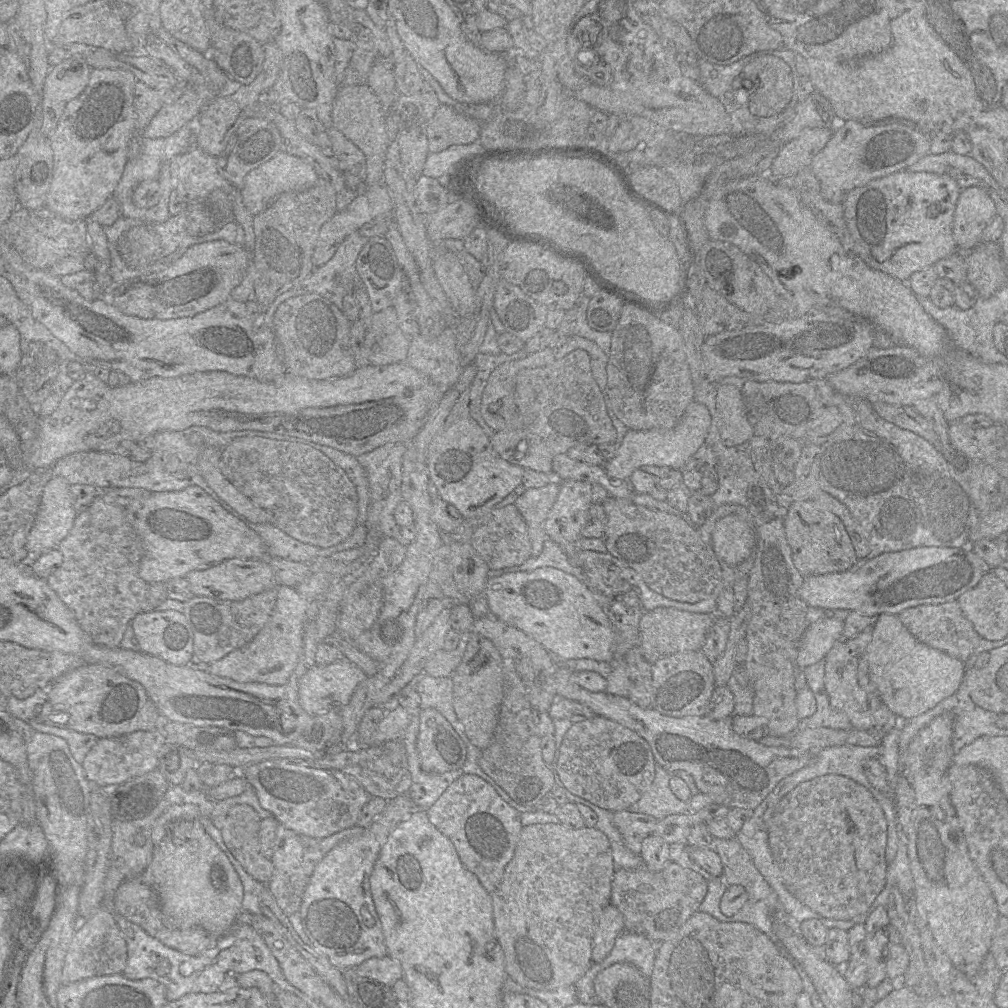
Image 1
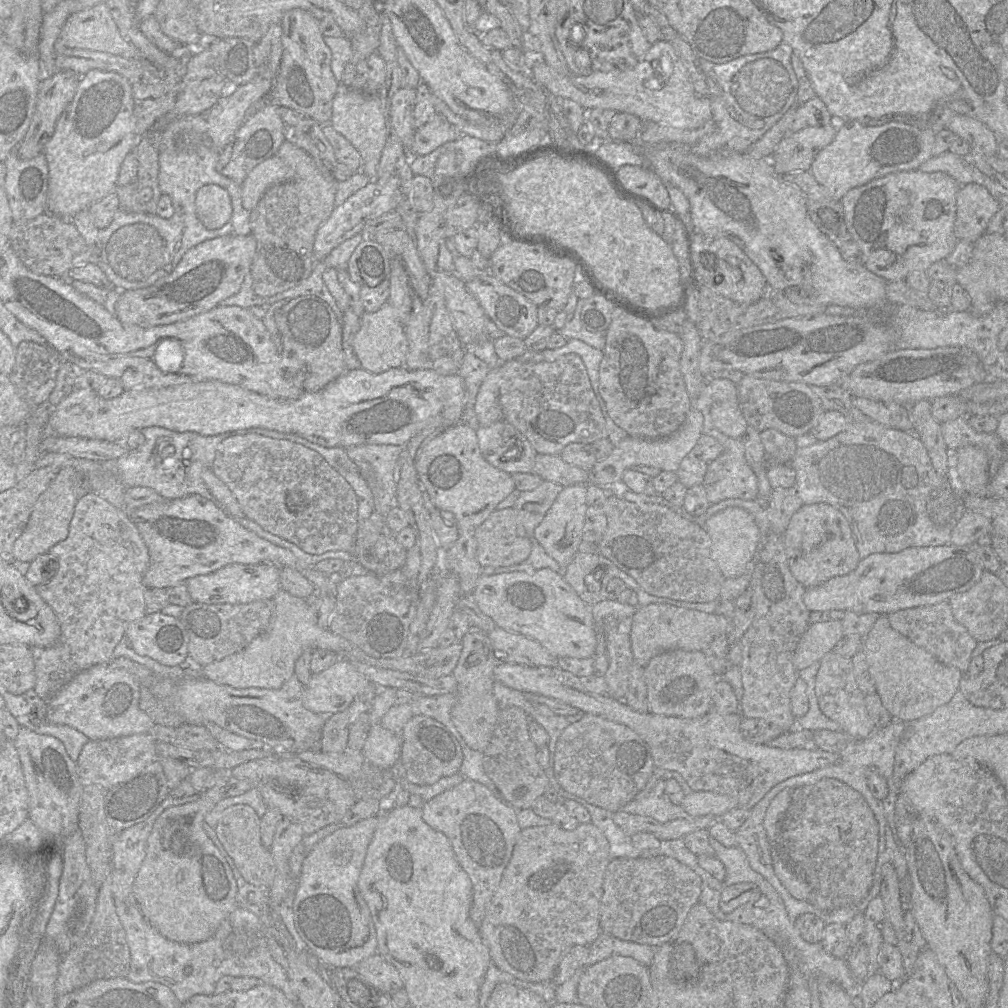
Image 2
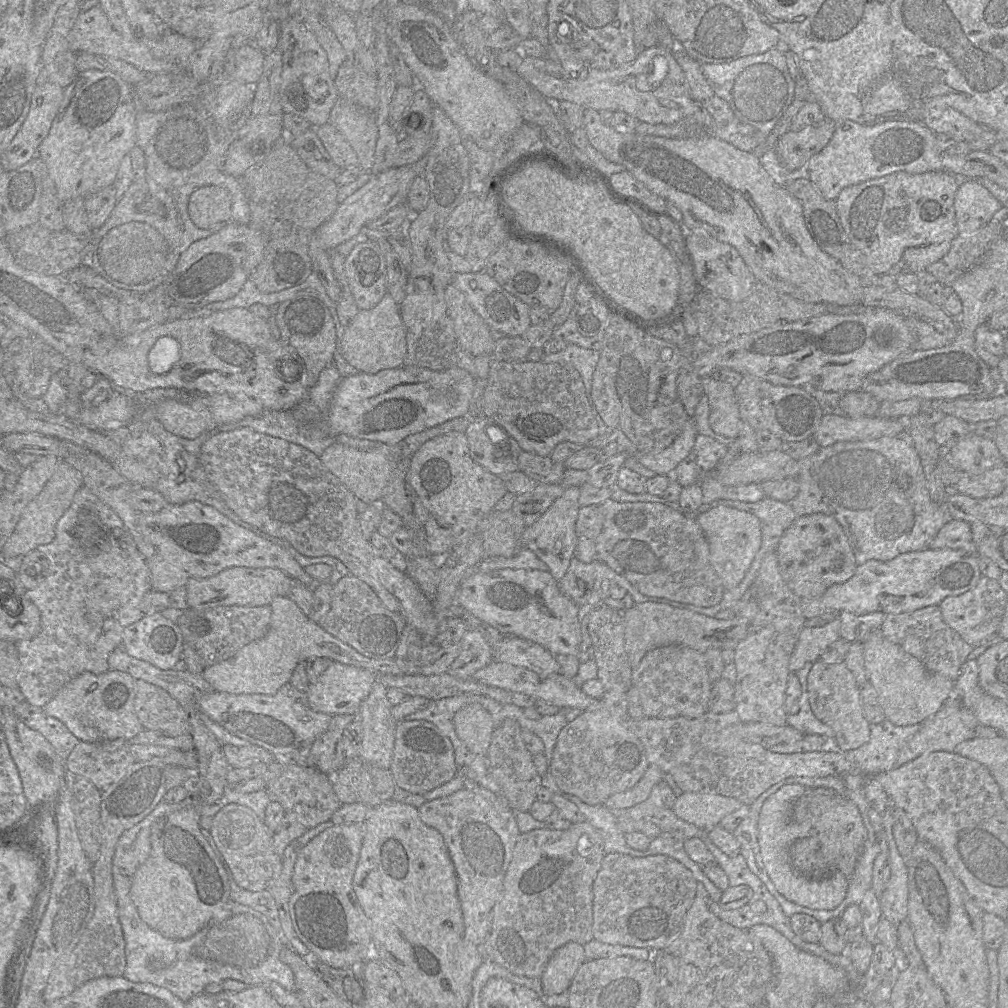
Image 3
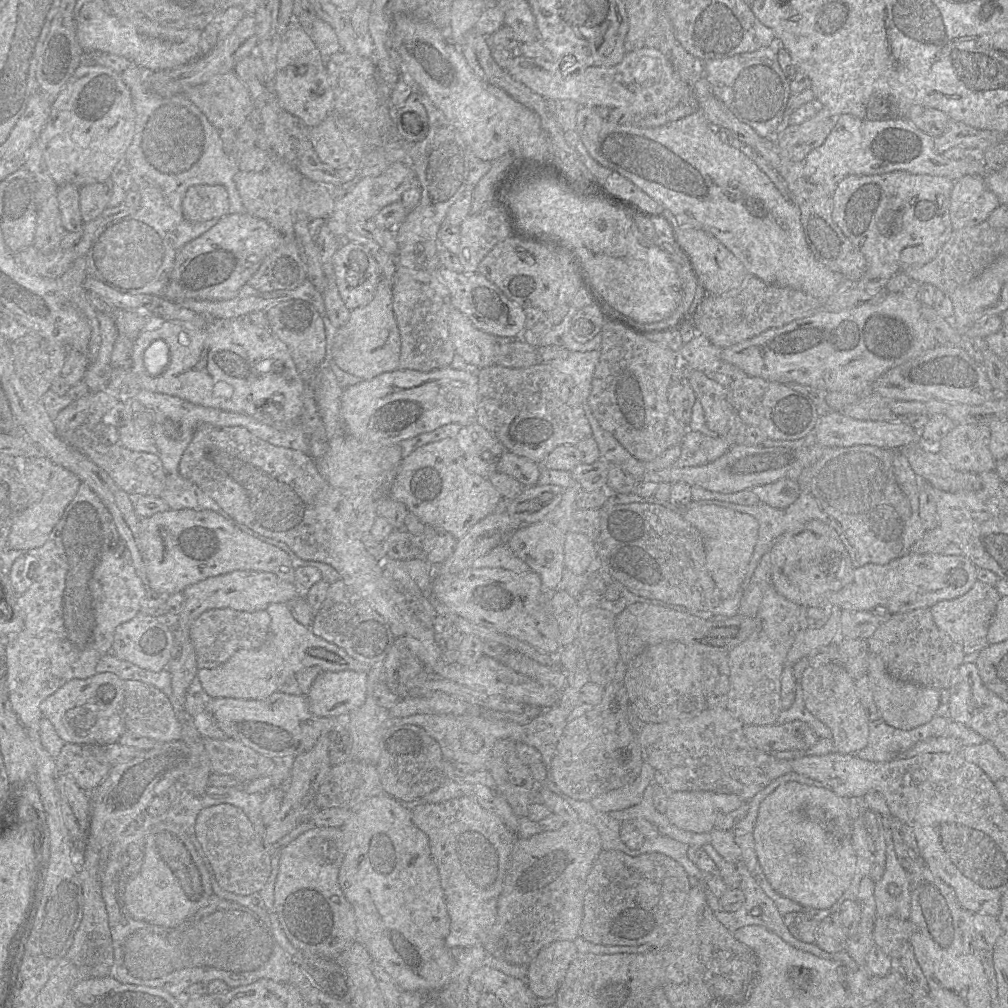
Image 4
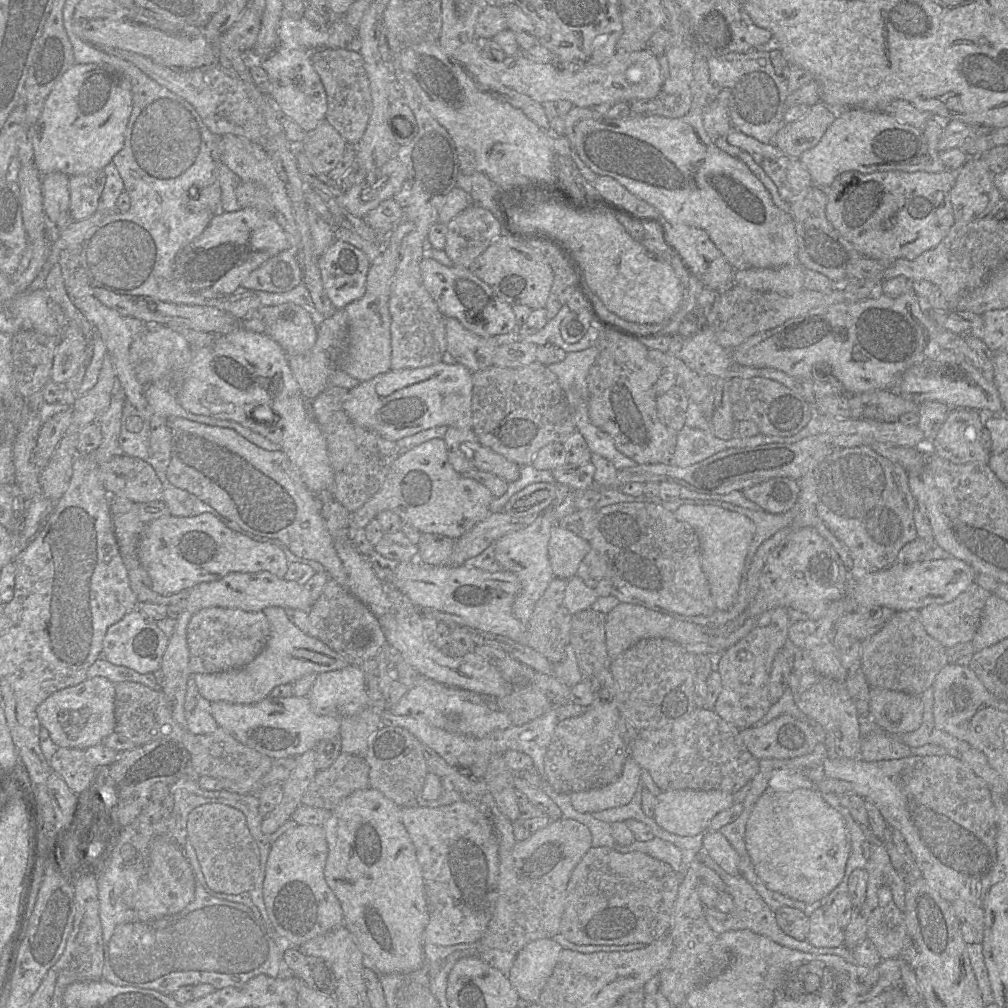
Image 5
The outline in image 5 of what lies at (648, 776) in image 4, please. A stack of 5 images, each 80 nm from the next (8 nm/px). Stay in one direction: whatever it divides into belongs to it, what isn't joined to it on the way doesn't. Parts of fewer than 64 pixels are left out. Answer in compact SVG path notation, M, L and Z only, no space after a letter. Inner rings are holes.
M630 757L626 760L622 773L613 782L589 790L570 793L570 801L575 810L580 813L595 813L605 809L628 804L641 786L641 767Z

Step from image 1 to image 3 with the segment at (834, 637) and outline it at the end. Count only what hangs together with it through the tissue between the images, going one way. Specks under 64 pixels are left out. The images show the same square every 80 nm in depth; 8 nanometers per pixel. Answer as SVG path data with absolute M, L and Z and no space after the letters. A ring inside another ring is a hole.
M839 618L821 627L803 627L790 657L790 671L795 672L808 662L816 662L827 647L839 638Z

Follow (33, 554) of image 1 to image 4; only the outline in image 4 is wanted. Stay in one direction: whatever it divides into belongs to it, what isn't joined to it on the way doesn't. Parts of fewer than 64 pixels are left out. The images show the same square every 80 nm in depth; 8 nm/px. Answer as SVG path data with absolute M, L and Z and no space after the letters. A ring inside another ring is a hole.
M54 465L48 487L41 499L23 511L17 512L12 517L10 533L7 539L8 548L27 552L44 545L65 508L76 495L81 482L79 477L70 470L59 465Z

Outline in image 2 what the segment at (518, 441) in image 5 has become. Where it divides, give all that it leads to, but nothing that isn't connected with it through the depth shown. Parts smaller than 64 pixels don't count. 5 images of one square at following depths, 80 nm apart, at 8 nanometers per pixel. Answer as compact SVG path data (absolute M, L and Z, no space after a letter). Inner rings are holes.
M577 354L553 362L501 362L499 402L503 420L528 440L538 454L560 455L570 443L592 444L607 438L605 418L587 369Z

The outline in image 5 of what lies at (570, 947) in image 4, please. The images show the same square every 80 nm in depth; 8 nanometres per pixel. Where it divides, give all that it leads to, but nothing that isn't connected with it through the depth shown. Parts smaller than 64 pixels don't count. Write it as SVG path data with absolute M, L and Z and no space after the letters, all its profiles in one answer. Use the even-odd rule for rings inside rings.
M542 938L528 943L516 954L507 977L520 1000L537 1003L562 950L552 938Z

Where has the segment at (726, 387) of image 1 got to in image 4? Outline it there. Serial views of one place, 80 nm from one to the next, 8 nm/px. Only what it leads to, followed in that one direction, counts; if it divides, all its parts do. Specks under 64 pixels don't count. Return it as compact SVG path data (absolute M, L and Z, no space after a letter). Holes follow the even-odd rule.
M687 368L687 379L702 404L707 426L723 436L734 409L729 401L729 389L698 370Z

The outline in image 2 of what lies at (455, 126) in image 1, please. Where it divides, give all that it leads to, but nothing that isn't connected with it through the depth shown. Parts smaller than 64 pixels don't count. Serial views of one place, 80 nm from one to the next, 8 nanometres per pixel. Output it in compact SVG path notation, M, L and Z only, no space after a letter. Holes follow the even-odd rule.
M435 114L432 120L416 130L410 156L422 156L432 153L443 144L457 140L461 135L443 116Z

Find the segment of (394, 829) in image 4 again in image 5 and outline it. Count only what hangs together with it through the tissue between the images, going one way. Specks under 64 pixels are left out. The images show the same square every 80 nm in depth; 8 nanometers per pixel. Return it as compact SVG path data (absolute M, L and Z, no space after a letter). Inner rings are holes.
M373 788L357 790L345 798L331 811L328 820L322 825L328 844L328 856L324 867L324 878L343 912L343 926L353 936L358 948L364 956L364 969L371 967L379 974L410 973L418 970L424 962L423 932L428 923L428 910L424 890L422 872L416 857L414 844L402 822L402 808L388 799L383 793Z

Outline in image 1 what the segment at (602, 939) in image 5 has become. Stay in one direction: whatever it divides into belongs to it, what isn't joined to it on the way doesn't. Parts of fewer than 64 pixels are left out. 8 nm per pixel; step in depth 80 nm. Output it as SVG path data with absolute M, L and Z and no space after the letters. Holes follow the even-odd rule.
M670 861L663 870L653 872L645 866L617 869L611 884L610 904L623 916L624 930L646 936L651 941L665 942L699 910L708 890L708 882L697 872Z

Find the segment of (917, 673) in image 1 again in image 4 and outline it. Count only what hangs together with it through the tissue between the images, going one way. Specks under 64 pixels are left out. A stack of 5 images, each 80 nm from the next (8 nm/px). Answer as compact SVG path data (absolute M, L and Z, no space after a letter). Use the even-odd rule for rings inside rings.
M873 653L869 655L867 676L872 685L874 701L881 713L881 719L888 725L901 730L910 730L932 720L940 706L942 695L946 693L946 691L894 678L888 672L884 661Z

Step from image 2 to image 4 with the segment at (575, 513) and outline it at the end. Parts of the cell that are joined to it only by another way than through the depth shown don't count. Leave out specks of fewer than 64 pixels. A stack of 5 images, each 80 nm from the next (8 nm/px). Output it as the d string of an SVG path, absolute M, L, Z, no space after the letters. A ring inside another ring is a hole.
M577 485L564 489L559 504L550 511L543 519L536 523L523 525L512 532L503 544L506 544L512 554L529 567L530 571L540 576L544 591L558 590L563 575L564 565L564 543L566 534L569 532L569 521L576 510L575 500L577 493L581 490Z

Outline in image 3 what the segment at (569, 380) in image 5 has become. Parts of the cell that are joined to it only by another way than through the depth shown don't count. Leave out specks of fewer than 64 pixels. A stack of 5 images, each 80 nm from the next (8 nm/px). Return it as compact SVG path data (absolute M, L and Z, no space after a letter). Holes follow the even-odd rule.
M579 345L568 346L557 353L544 353L540 361L544 363L570 364L581 375L585 386L585 392L591 400L593 374L600 359L601 350L586 349Z

